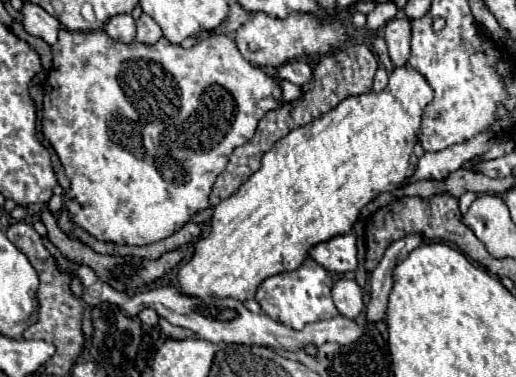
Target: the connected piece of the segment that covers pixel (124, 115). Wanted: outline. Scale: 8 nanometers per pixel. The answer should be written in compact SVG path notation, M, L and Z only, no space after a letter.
M60 28L58 42L52 46L52 70L48 72L44 88L44 110L42 110L42 134L56 150L66 176L70 178L70 188L64 192L64 204L70 212L70 220L78 226L82 226L90 236L112 242L112 244L128 244L128 246L144 246L158 240L168 238L176 230L180 230L192 214L198 210L210 208L210 192L218 178L218 174L226 168L230 152L236 146L242 146L248 142L254 132L258 120L270 112L282 106L280 98L280 86L274 78L266 76L260 68L254 68L250 62L242 58L242 54L236 48L236 42L224 34L212 32L208 38L200 40L192 48L182 48L180 44L172 44L166 38L160 38L154 46L146 46L142 42L114 42L104 30L92 30L92 32L70 32L66 28Z

